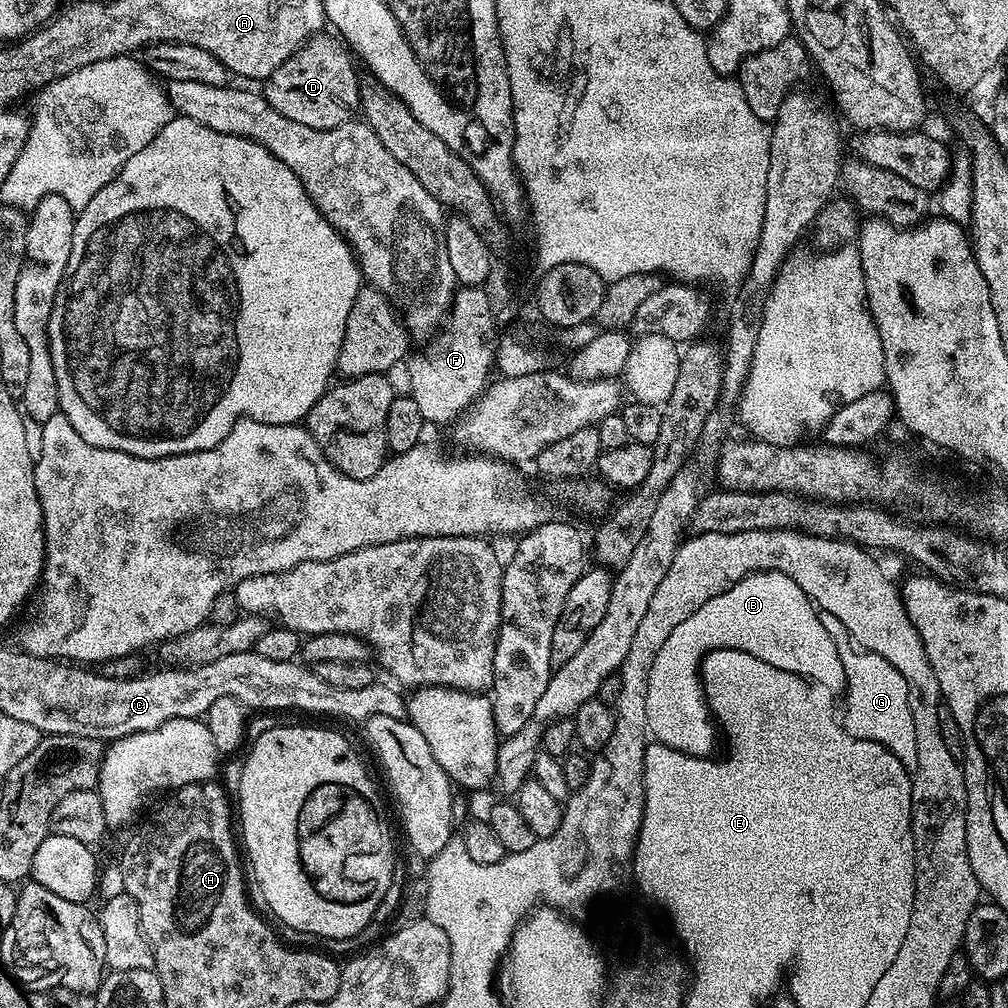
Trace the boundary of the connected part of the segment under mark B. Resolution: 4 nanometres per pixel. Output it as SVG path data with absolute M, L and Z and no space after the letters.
M749 572L736 584L717 591L706 603L698 605L692 614L681 618L666 642L662 642L662 650L658 650L654 666L650 666L650 678L646 686L646 713L651 717L652 728L655 728L656 735L661 740L675 744L676 747L692 749L692 752L703 752L708 748L709 727L705 724L705 707L701 707L693 669L696 657L709 645L725 644L727 648L742 650L758 659L772 656L772 660L776 660L776 666L796 664L796 668L808 668L808 676L816 672L812 680L821 684L826 691L843 693L845 678L838 650L820 652L820 648L824 648L820 640L829 640L831 637L820 621L820 612L790 577L781 572Z

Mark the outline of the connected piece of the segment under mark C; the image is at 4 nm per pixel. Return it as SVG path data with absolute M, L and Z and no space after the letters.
M253 650L224 655L214 662L187 668L165 668L132 680L124 680L128 678L120 676L111 680L108 676L95 676L92 672L69 670L66 673L67 714L73 721L75 735L103 738L108 742L131 733L156 729L162 722L178 717L203 717L219 697L226 696L235 696L245 707L254 708L252 710L278 712L280 708L296 705L308 712L352 722L352 712L344 712L344 708L332 708L332 704L328 704L329 682L324 686L324 692L304 692L304 688L296 688L296 684L292 684L292 676L288 676L288 668L293 663L270 662Z

